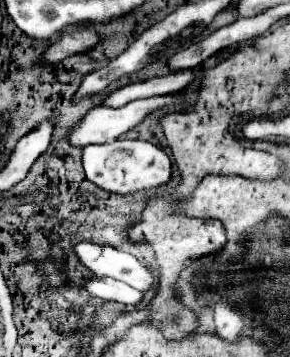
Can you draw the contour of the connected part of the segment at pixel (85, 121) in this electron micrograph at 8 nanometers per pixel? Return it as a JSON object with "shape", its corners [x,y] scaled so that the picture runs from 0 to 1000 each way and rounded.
{"shape":[[[576,266],[576,272],[514,272],[514,277],[472,277],[472,283],[452,283],[410,305],[383,305],[383,300],[321,300],[293,328],[279,328],[266,345],[252,345],[231,367],[231,395],[238,406],[252,412],[293,412],[293,406],[314,406],[314,401],[376,401],[376,395],[397,395],[403,384],[417,384],[424,373],[438,373],[452,356],[479,350],[514,317],[528,317],[534,305],[555,305],[555,300],[603,300],[603,305],[638,305],[645,289],[610,272],[610,266]]]}

